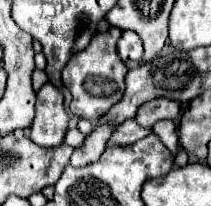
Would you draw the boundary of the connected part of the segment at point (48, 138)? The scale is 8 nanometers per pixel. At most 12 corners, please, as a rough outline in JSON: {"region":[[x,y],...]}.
{"region":[[53,83],[37,91],[31,141],[61,145],[69,121]]}

